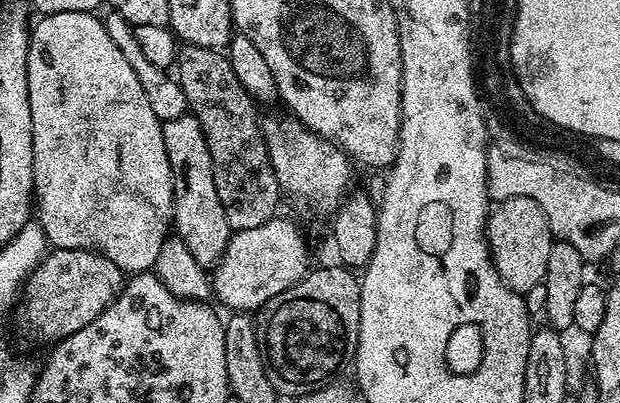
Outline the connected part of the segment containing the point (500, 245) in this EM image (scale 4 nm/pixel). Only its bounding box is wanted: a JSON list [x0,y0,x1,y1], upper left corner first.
[487,196,555,294]

